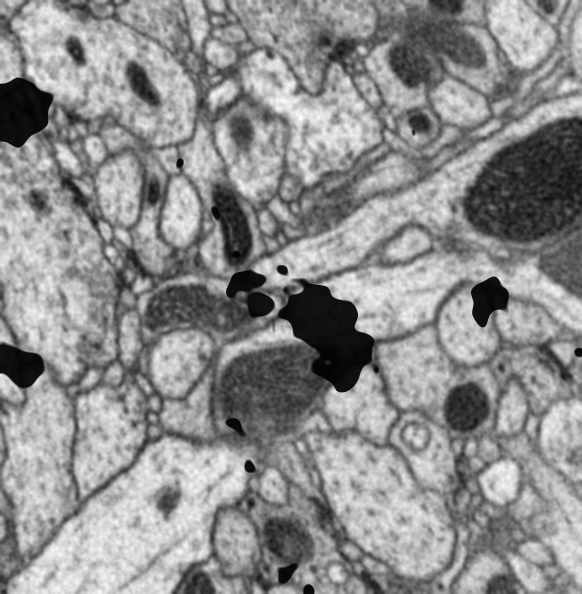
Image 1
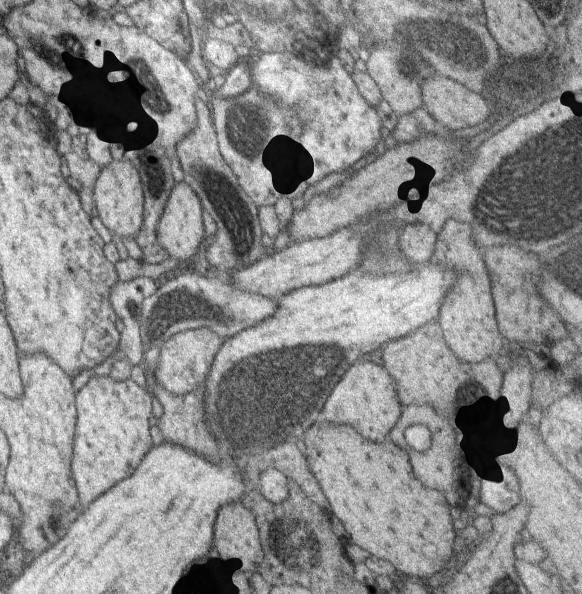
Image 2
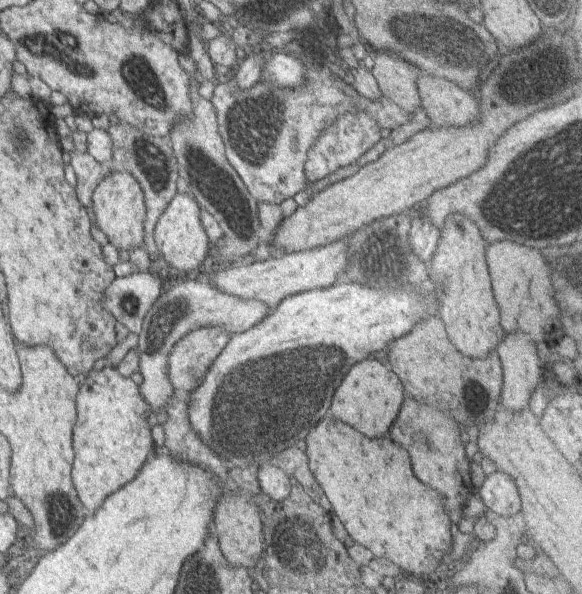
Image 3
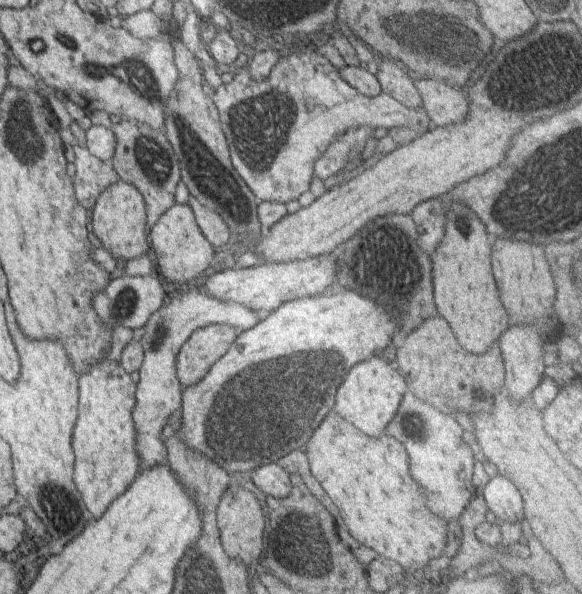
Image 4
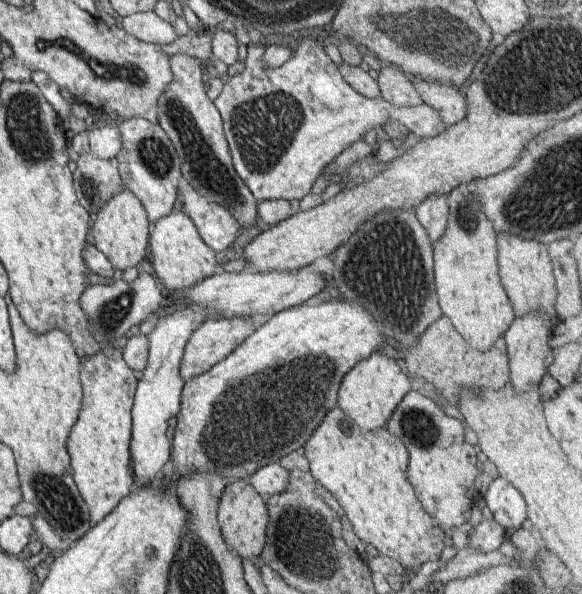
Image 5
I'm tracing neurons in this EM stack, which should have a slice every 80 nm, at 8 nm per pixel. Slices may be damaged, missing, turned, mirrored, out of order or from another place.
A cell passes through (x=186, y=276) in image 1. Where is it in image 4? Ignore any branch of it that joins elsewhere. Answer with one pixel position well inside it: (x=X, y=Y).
(x=159, y=395)

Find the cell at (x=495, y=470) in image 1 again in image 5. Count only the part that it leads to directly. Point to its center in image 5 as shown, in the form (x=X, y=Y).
(x=508, y=507)

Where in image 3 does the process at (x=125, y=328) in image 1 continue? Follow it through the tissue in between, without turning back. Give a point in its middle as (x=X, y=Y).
(x=130, y=298)

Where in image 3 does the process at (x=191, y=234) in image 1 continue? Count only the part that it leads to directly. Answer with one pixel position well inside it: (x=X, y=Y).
(x=179, y=235)

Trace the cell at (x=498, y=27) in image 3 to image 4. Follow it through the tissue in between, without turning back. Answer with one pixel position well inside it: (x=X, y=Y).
(x=503, y=10)

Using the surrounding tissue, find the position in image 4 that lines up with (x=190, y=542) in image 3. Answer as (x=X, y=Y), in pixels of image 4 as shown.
(x=190, y=542)

